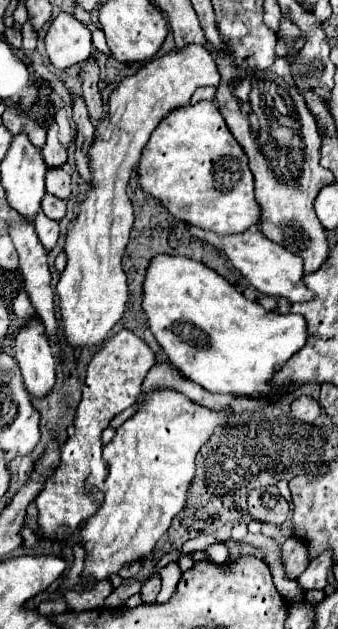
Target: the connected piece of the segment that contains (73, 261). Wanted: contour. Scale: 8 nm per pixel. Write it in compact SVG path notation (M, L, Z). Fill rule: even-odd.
M189 44L183 50L169 52L161 58L153 58L147 66L143 66L135 76L125 78L109 98L109 114L95 130L95 142L89 150L91 158L91 172L93 172L93 184L91 192L87 194L85 202L81 204L79 216L75 218L67 240L65 240L65 254L67 254L67 268L61 274L61 280L57 284L59 294L59 306L63 316L63 328L65 338L73 348L87 348L101 344L107 332L123 318L125 304L127 304L127 278L121 268L121 258L125 252L125 246L129 242L129 232L133 226L133 206L127 196L127 182L131 178L133 166L137 166L141 158L141 150L145 148L151 132L159 126L159 122L175 108L187 106L191 94L199 86L217 86L219 84L219 70L213 60L213 56L199 44Z

